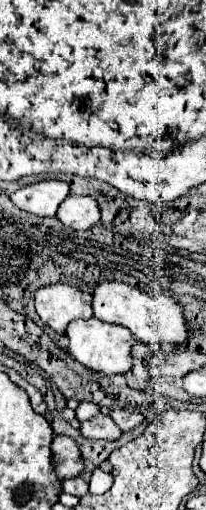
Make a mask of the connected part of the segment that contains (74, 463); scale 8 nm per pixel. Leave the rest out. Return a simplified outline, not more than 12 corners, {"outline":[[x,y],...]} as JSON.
{"outline":[[66,435],[54,437],[54,471],[60,479],[84,469],[78,445]]}

